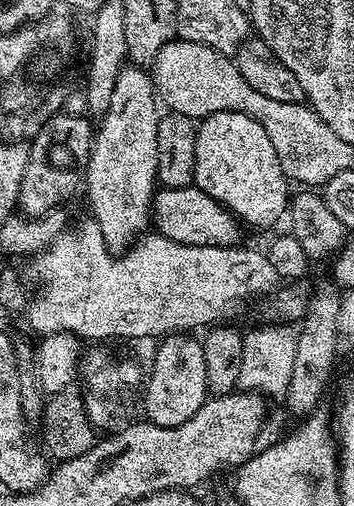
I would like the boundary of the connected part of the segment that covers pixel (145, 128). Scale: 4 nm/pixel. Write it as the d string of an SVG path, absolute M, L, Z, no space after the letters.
M124 65L123 70L117 76L117 85L113 88L113 97L109 100L109 112L105 112L105 116L98 121L91 143L91 155L85 160L85 166L87 166L87 174L85 170L87 202L91 205L92 212L95 213L92 214L93 220L101 228L101 236L105 236L105 244L113 252L122 252L134 246L152 221L153 203L157 193L157 128L160 117L161 110L157 105L152 75L142 66Z

